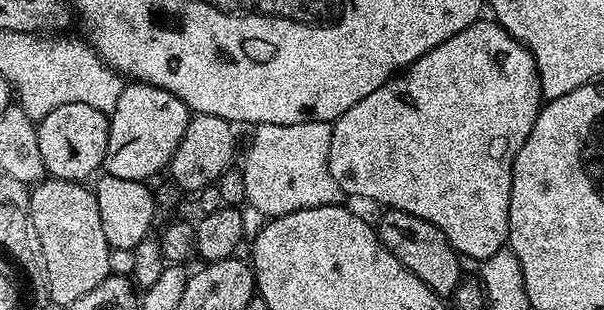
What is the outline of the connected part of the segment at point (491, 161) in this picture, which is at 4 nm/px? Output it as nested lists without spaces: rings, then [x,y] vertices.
[[[480,18],[475,24],[460,30],[460,34],[452,34],[452,38],[428,50],[428,54],[421,56],[409,68],[397,73],[388,82],[384,82],[380,90],[372,90],[368,98],[356,102],[352,110],[348,110],[340,119],[333,121],[331,146],[327,152],[328,169],[347,197],[363,196],[366,200],[375,200],[376,203],[383,204],[381,206],[383,209],[407,212],[416,218],[424,218],[424,222],[432,222],[432,226],[436,226],[444,233],[450,245],[459,254],[463,257],[471,256],[475,262],[481,262],[507,247],[510,235],[508,210],[512,190],[512,166],[516,154],[520,154],[520,146],[524,146],[528,134],[532,134],[532,126],[543,103],[542,82],[538,77],[538,67],[530,51],[516,38],[512,38],[512,34],[508,34],[508,30],[504,30],[493,19]]]

